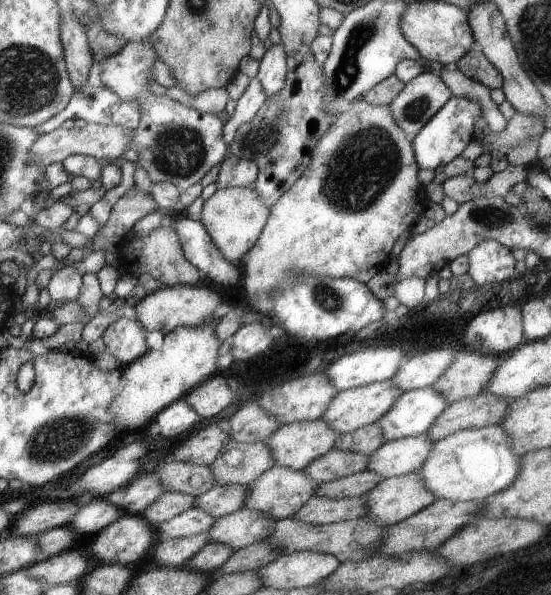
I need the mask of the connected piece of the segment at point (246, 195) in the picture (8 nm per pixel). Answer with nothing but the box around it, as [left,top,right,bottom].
[200,187,271,265]

